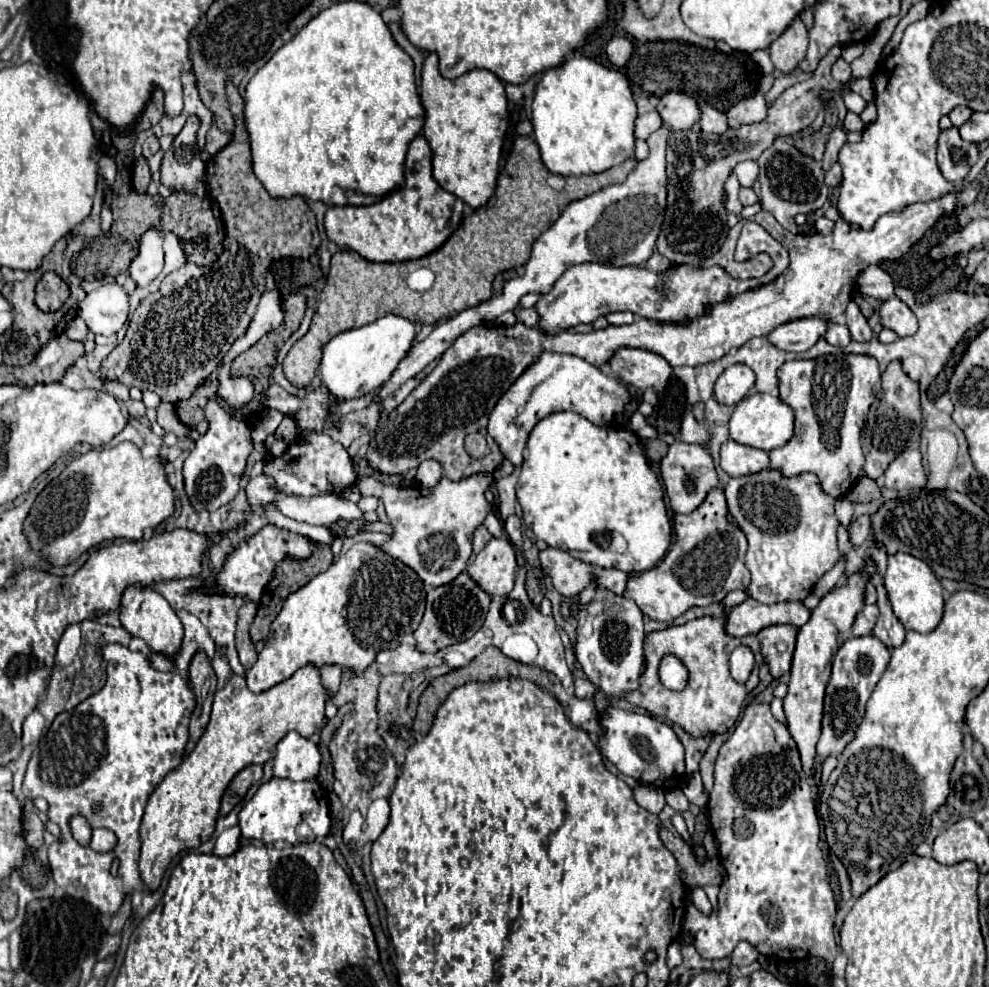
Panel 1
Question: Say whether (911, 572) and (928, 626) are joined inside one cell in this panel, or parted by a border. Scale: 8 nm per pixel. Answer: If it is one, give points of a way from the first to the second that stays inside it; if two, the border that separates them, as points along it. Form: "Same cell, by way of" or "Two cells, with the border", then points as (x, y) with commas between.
Same cell, by way of (918, 599)

